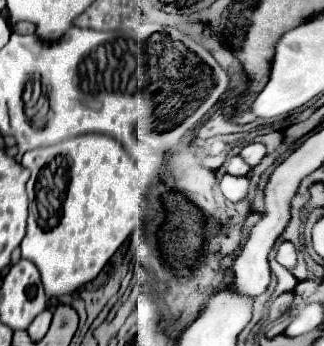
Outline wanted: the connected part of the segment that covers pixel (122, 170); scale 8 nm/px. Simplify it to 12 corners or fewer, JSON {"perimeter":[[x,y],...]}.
{"perimeter":[[111,136],[17,146],[21,254],[45,294],[91,282],[141,224],[145,186]]}

